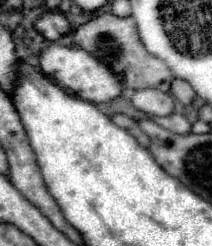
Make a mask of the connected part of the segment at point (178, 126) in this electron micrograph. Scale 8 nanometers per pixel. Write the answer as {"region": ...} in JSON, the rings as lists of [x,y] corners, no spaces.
{"region":[[[174,112],[174,114],[168,114],[168,116],[164,116],[164,118],[154,116],[152,120],[156,120],[160,126],[164,126],[164,128],[176,132],[176,134],[188,134],[188,132],[190,132],[190,122],[186,120],[186,116],[176,114],[176,112]]]}

